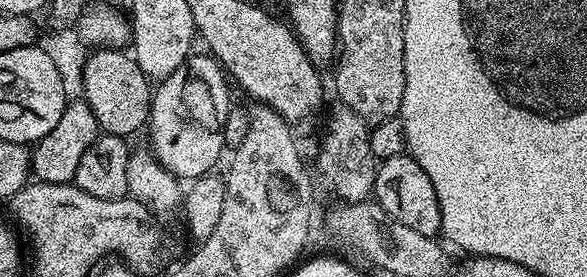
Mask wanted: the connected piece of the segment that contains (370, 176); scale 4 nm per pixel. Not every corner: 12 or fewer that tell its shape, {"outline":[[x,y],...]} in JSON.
{"outline":[[334,102],[317,163],[340,200],[366,202],[370,130]]}

